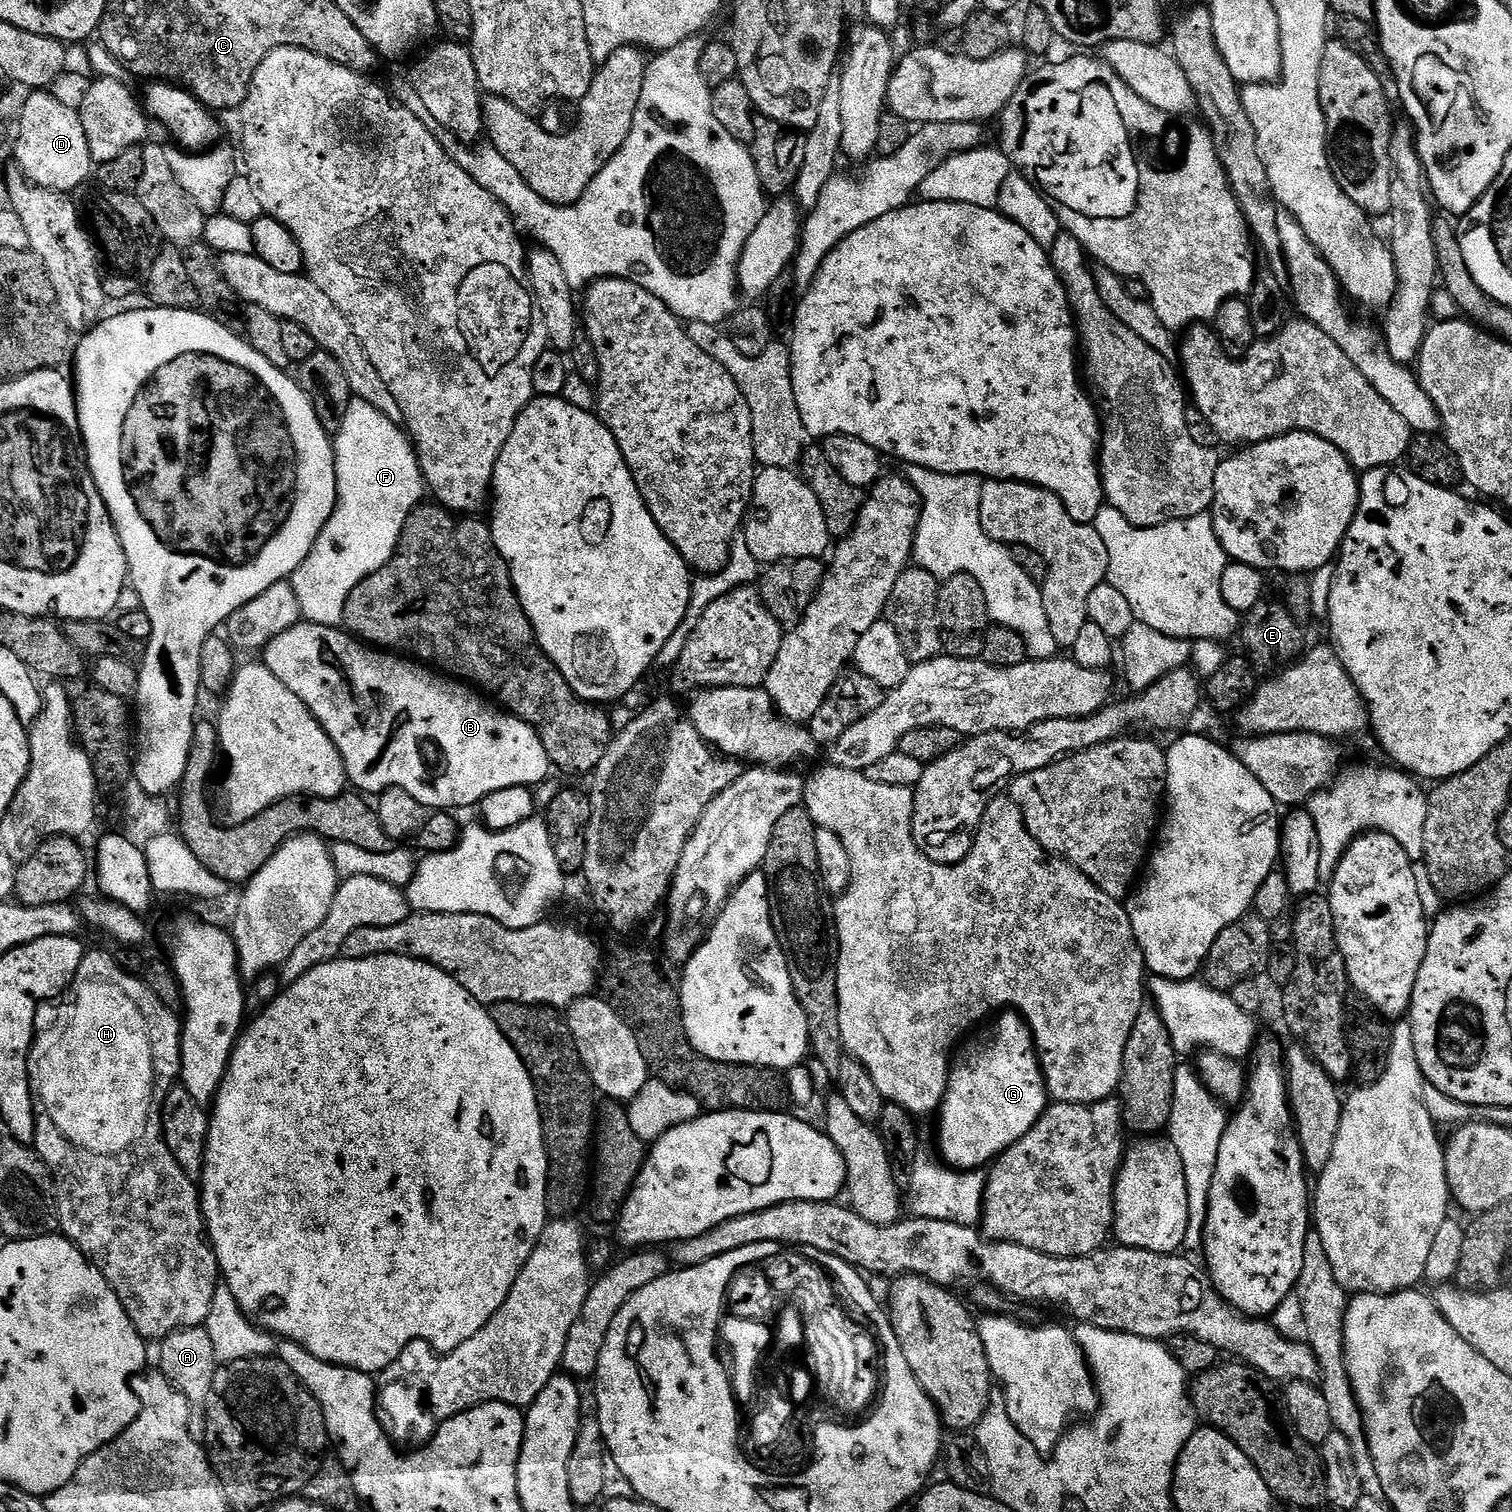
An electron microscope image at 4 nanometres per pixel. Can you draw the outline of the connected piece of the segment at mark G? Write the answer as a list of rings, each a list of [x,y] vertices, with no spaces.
[[[1001,1011],[988,1026],[981,1036],[973,1035],[955,1053],[948,1089],[938,1109],[939,1159],[962,1172],[991,1165],[1043,1118],[1050,1103],[1032,1032],[1020,1013]]]

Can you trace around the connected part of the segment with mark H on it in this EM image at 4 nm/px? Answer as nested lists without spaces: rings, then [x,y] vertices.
[[[89,978],[89,980],[82,981],[81,984],[79,982],[73,983],[63,993],[62,998],[45,1000],[44,1003],[36,1007],[36,1031],[32,1038],[32,1053],[28,1055],[28,1069],[32,1079],[32,1090],[42,1112],[53,1120],[59,1135],[67,1139],[81,1153],[96,1156],[99,1152],[124,1151],[139,1139],[146,1125],[147,1100],[154,1095],[154,1077],[157,1075],[158,1068],[150,1050],[146,1022],[142,1018],[138,1006],[134,1006],[134,1002],[130,1002],[130,998],[126,998],[126,994],[122,994],[122,990],[118,990],[116,984],[108,984],[105,980]]]

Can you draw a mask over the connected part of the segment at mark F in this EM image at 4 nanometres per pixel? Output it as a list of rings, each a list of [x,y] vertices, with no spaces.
[[[352,399],[346,410],[346,418],[342,418],[340,431],[335,433],[334,447],[336,508],[330,514],[326,526],[322,526],[322,534],[318,534],[310,554],[290,577],[294,594],[298,596],[301,617],[307,623],[325,624],[328,628],[343,625],[344,603],[354,586],[390,562],[398,546],[402,526],[406,526],[406,518],[410,518],[410,514],[426,496],[424,475],[420,473],[416,450],[412,447],[407,431],[401,425],[390,422],[382,410],[374,410],[370,402]]]

